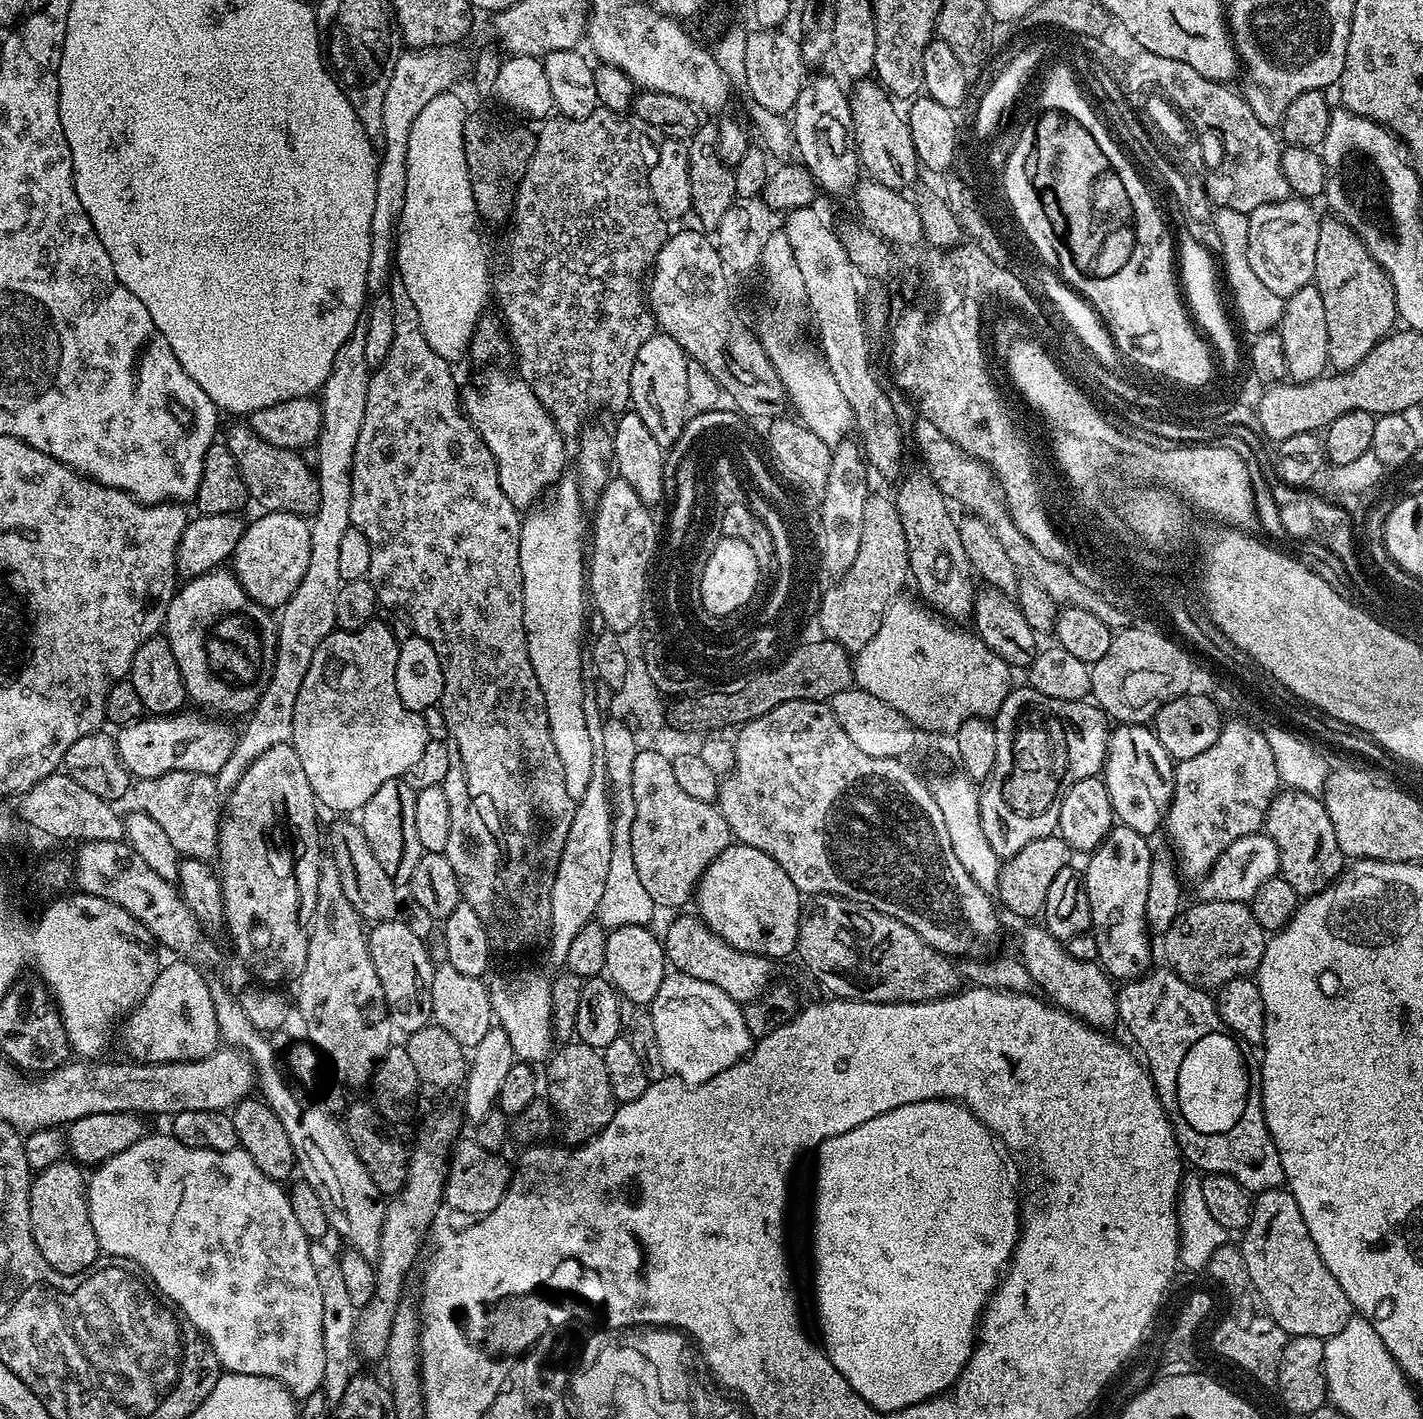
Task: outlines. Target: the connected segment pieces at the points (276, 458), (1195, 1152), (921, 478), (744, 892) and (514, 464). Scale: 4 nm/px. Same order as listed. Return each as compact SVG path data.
M232 423L236 424L229 426L222 440L230 454L234 454L234 462L242 474L249 497L257 500L264 512L289 512L295 516L311 517L319 504L319 486L309 461L307 464L299 451L262 442L262 438L255 436L243 423Z
M1266 1122L1248 1124L1248 1128L1240 1124L1240 1128L1232 1132L1232 1140L1212 1140L1212 1136L1196 1136L1196 1133L1198 1132L1192 1126L1186 1126L1176 1134L1180 1155L1193 1169L1204 1174L1226 1174L1234 1178L1234 1182L1241 1184L1250 1194L1259 1194L1284 1184L1280 1152L1274 1146L1274 1138Z
M919 471L910 473L901 482L894 496L896 512L905 530L906 546L909 547L910 580L920 591L919 599L933 612L949 622L964 622L960 620L967 621L973 615L978 586L972 582L974 573L962 546L958 520L955 515L952 517L949 501L928 477L927 471Z
M734 842L726 850L722 850L722 854L718 854L714 862L710 862L706 874L702 874L702 878L696 883L695 904L695 911L704 924L738 950L769 958L793 955L796 952L802 894L796 889L794 882L790 882L790 874L786 874L786 870L782 870L782 866L778 866L778 862L770 858L770 854L754 850L754 846Z
M500 370L486 373L477 384L462 392L464 415L476 427L476 433L482 442L486 442L490 454L494 454L506 498L521 510L531 509L545 493L555 489L568 464L568 448L564 445L567 444L566 438L558 426L554 426L544 407L531 402L528 390L527 382L517 382L507 371Z

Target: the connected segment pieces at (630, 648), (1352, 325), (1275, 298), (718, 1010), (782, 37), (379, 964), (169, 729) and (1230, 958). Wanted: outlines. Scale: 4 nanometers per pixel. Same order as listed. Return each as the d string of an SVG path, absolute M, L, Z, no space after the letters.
M631 628L619 633L618 638L621 643L621 651L624 651L626 657L626 675L622 686L614 691L609 717L630 727L630 732L634 734L639 751L654 750L656 754L671 761L684 750L683 739L674 736L670 728L666 726L668 714L663 710L661 700L656 696L656 690L654 690L647 672L646 658L648 656L643 631Z
M1324 218L1320 221L1318 254L1314 254L1312 279L1326 305L1326 334L1330 338L1329 365L1336 372L1349 372L1354 366L1358 366L1358 362L1362 362L1362 358L1366 358L1366 354L1370 354L1370 350L1374 350L1380 340L1393 331L1392 323L1397 323L1398 320L1394 286L1380 264L1374 262L1366 246L1356 237L1354 230L1350 230L1350 226L1343 220L1335 218Z
M1217 207L1216 213L1210 216L1214 230L1218 230L1220 246L1218 256L1222 262L1222 276L1228 279L1228 288L1232 291L1232 300L1236 303L1236 312L1240 315L1240 324L1246 331L1258 337L1264 332L1273 331L1279 325L1284 309L1285 297L1274 294L1274 290L1266 290L1266 285L1254 274L1248 257L1248 239L1250 238L1250 222L1248 213Z
M678 971L665 976L662 986L658 986L658 994L650 1005L650 1015L665 1073L677 1076L683 1084L695 1086L722 1074L722 1070L743 1060L754 1047L754 1037L750 1030L746 1030L743 1007L732 1000L730 994L722 994L718 986L710 986L710 982L698 982L698 978L690 978Z
M760 28L749 31L745 38L745 70L743 83L748 83L748 96L768 110L781 114L791 113L798 102L798 94L804 88L806 63L803 60L800 41L788 32L776 28Z
M400 918L373 923L366 935L370 958L374 962L374 970L378 970L378 982L382 982L382 994L393 1029L400 1031L401 1028L404 1034L422 1030L432 1020L430 982L434 963L429 945Z
M181 710L171 716L148 714L139 720L135 720L133 724L123 725L115 733L116 749L126 766L126 770L133 778L136 780L158 778L162 774L170 774L171 772L197 772L198 774L215 777L216 772L222 770L226 758L230 758L230 754L234 750L237 733L234 728L232 732L231 726L228 725L231 723L225 722L215 715L205 714L200 710L192 710L196 712L188 711Z
M1200 900L1185 907L1170 922L1170 930L1162 933L1164 956L1167 967L1178 973L1187 984L1205 990L1219 990L1226 982L1239 976L1251 977L1262 962L1266 943L1266 931L1254 918L1249 905L1245 902L1218 902L1217 900Z

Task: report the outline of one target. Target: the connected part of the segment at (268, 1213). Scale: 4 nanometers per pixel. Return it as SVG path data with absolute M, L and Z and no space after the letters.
M149 1134L138 1142L134 1142L134 1146L122 1150L122 1154L114 1154L109 1160L95 1165L91 1172L86 1180L90 1226L94 1226L94 1238L98 1238L101 1253L108 1258L134 1262L139 1271L143 1272L148 1279L153 1280L156 1289L167 1300L172 1301L184 1317L199 1330L200 1335L208 1341L224 1372L274 1378L282 1382L296 1398L303 1398L321 1391L325 1367L322 1297L321 1291L318 1290L317 1276L310 1263L310 1240L294 1218L287 1191L277 1181L266 1178L266 1174L262 1174L262 1170L254 1166L254 1158L250 1158L250 1154L246 1154L239 1146L229 1152L198 1150L190 1146L182 1146L182 1142L178 1142L170 1134L164 1134L164 1136Z

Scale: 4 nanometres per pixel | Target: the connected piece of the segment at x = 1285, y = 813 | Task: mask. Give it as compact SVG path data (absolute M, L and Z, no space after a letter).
M1293 790L1277 792L1276 797L1272 799L1272 804L1268 807L1263 831L1278 846L1279 875L1284 877L1300 898L1307 898L1326 890L1326 886L1333 884L1346 867L1346 857L1334 838L1334 826L1330 822L1330 814L1326 814L1324 801L1319 795Z

